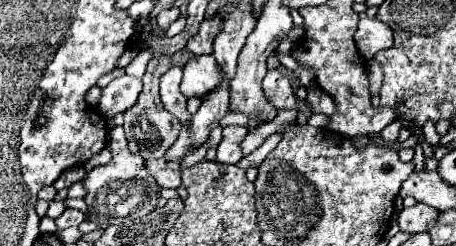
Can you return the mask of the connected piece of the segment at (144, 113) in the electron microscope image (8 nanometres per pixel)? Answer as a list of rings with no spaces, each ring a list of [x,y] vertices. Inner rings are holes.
[[[158,57],[158,59],[152,59],[150,65],[148,65],[148,71],[143,76],[143,89],[136,101],[134,107],[130,107],[126,113],[124,113],[124,131],[126,131],[126,139],[128,139],[128,147],[132,153],[138,153],[142,155],[144,159],[154,159],[154,157],[164,157],[164,153],[172,147],[172,143],[178,139],[178,133],[182,129],[180,121],[170,115],[162,101],[160,101],[160,95],[158,95],[158,85],[160,85],[160,75],[162,71],[168,71],[171,66],[171,60],[168,57]]]

